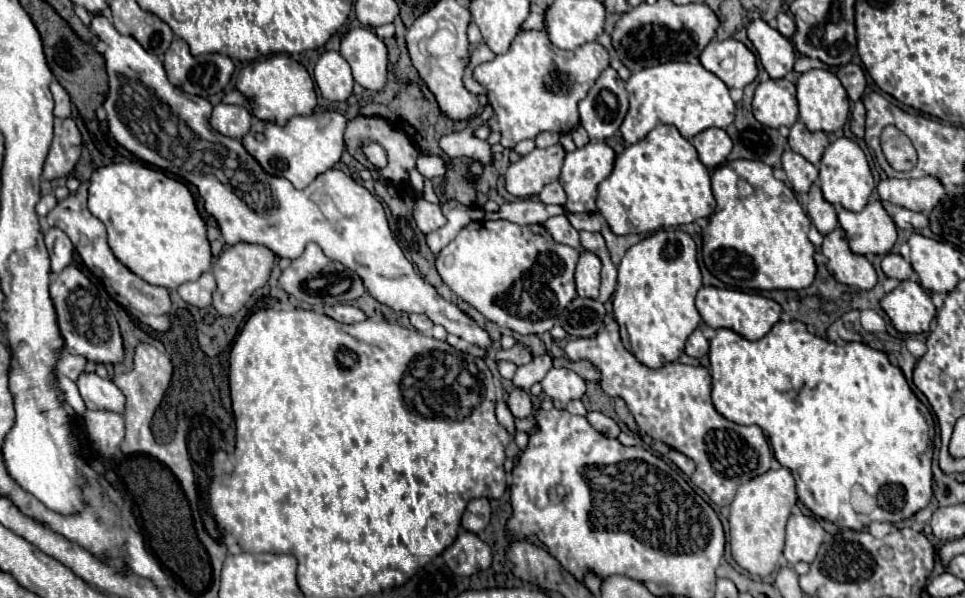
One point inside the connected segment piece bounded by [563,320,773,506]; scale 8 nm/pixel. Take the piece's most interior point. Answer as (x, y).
(673, 404)

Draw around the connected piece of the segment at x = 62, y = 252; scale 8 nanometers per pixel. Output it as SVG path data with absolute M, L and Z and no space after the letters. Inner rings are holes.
M43 228L43 238L51 258L51 272L61 272L73 260L73 244L59 228Z

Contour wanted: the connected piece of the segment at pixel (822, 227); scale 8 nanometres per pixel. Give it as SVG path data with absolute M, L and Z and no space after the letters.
M813 184L811 190L809 190L807 214L809 214L809 218L813 220L813 224L817 226L817 230L819 230L823 236L837 228L835 208L833 208L833 204L829 204L829 202L823 198L821 188L819 188L817 184Z

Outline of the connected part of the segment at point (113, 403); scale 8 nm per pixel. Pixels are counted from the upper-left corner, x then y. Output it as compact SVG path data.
M81 372L75 380L79 394L87 408L103 408L103 410L117 410L123 412L125 396L123 392L109 380L101 378L95 372Z

